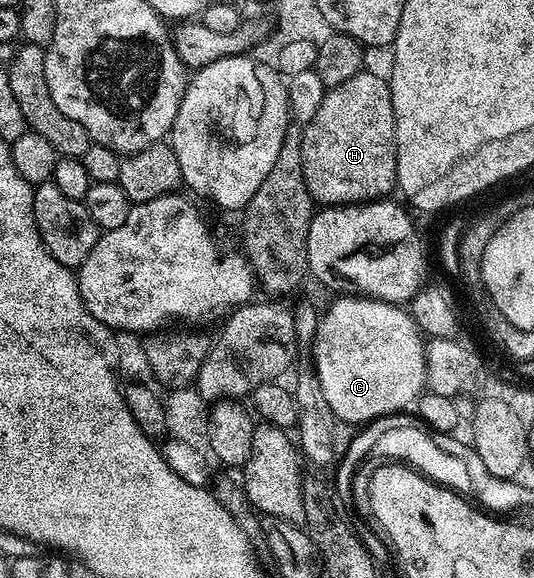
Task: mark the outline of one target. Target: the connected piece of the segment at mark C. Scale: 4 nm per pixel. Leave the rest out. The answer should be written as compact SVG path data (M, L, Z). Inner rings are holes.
M337 297L320 316L317 337L313 343L313 360L316 363L319 382L333 414L341 423L364 425L380 420L380 415L412 408L425 386L425 346L413 318L404 306L384 303L368 297Z

